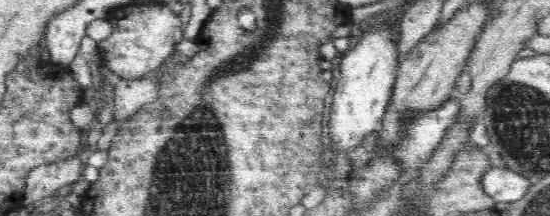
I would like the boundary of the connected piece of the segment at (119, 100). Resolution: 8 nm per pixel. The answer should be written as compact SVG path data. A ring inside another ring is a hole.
M104 66L96 68L95 72L102 73L113 87L114 109L112 117L119 122L119 125L158 95L158 82L151 79L151 76L126 80L117 77L117 74Z

